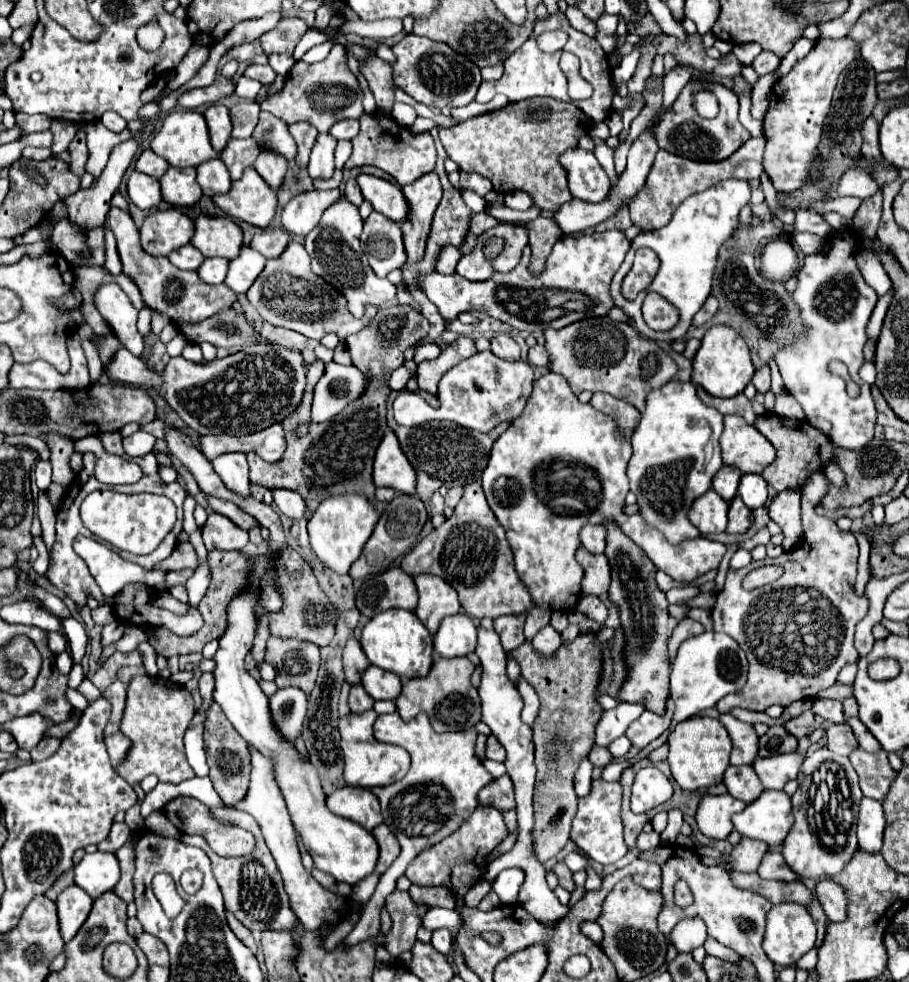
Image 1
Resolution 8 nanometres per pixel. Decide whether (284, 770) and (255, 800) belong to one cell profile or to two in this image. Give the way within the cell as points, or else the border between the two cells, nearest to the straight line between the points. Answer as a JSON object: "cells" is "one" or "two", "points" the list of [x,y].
{"cells":"two","points":[[252,749],[258,750],[261,754],[272,759],[275,782],[281,789],[293,828],[298,835]]}

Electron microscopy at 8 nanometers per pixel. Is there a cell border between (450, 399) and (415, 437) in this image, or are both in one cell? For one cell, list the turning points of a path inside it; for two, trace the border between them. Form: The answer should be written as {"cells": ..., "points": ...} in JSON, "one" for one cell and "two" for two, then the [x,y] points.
{"cells":"two","points":[[393,412],[394,419],[406,427],[422,426],[428,421],[449,421],[456,422],[456,425],[476,430]]}

